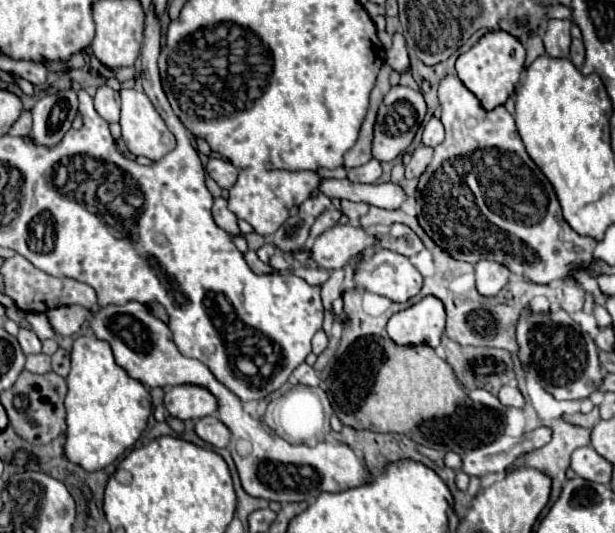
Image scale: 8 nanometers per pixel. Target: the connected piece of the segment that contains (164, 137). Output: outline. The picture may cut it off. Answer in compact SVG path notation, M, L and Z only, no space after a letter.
M118 88L116 90L120 94L122 100L122 114L120 114L120 126L122 126L122 140L126 142L126 148L134 154L134 156L146 156L152 162L158 162L160 158L164 158L164 154L172 152L176 148L176 138L174 134L168 130L168 126L164 124L164 120L160 118L160 114L156 112L156 108L152 106L150 98L144 92L136 92L136 90L124 90Z

